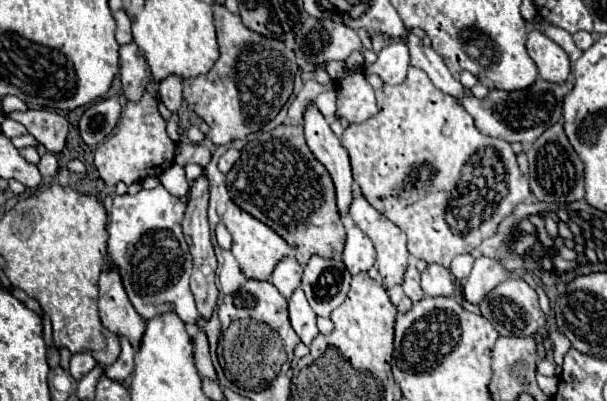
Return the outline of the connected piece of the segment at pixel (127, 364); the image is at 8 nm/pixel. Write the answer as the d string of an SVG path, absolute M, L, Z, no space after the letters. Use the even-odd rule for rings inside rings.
M119 337L119 341L121 341L121 355L119 355L119 359L113 365L105 367L105 371L103 371L105 375L109 375L111 379L117 379L117 381L125 379L133 371L133 355L135 355L131 343L125 337Z

